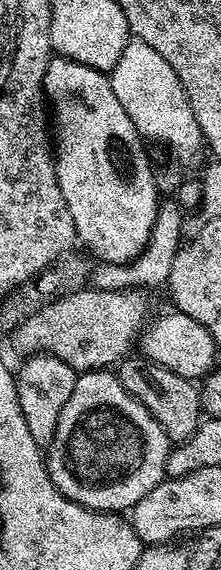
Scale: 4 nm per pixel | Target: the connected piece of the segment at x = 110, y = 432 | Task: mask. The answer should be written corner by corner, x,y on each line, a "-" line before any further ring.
106,369
82,371
75,376
72,395
60,411
60,419
45,450
46,470
52,483
62,494
82,505
103,513
121,514
133,509
152,487
156,487
166,477
166,460
172,443
166,432
152,419
152,415
120,383
117,372

